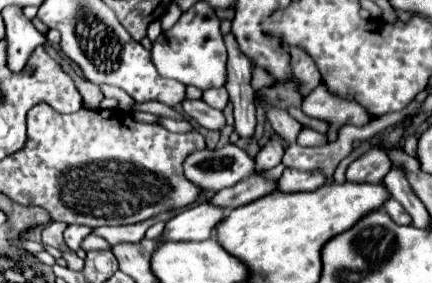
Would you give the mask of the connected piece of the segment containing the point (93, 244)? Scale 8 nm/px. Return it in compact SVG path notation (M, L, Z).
M90 234L90 236L82 242L82 250L104 250L104 248L110 248L110 244L104 242L100 236L94 236L94 234Z

